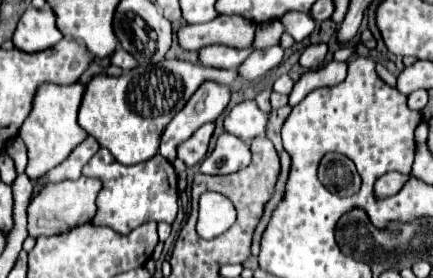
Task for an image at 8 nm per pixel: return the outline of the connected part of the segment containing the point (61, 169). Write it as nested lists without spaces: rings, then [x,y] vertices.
[[[92,136],[86,138],[86,140],[70,154],[68,160],[64,160],[64,162],[58,164],[54,170],[50,170],[48,174],[44,174],[44,176],[40,178],[40,182],[50,184],[50,182],[60,182],[60,180],[70,180],[70,178],[76,180],[76,178],[80,178],[84,164],[98,152],[98,148],[100,148],[100,144],[98,144]]]

